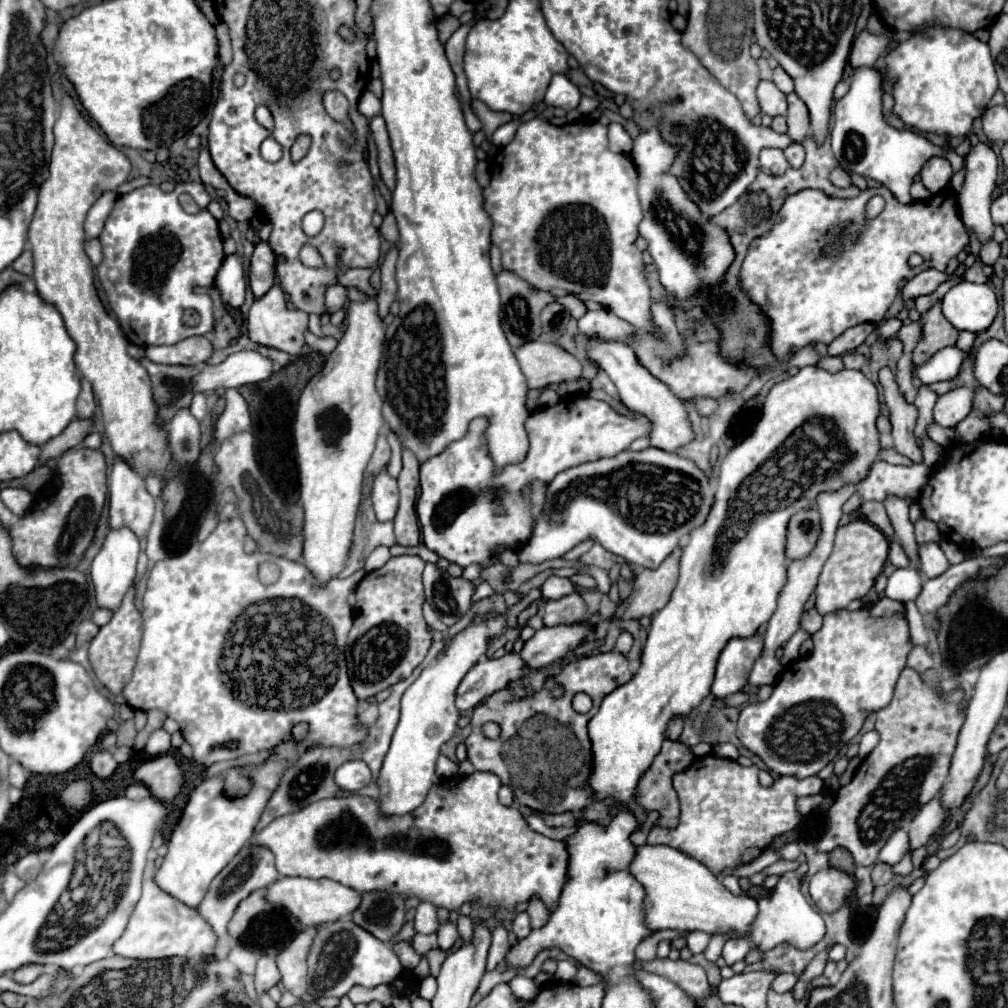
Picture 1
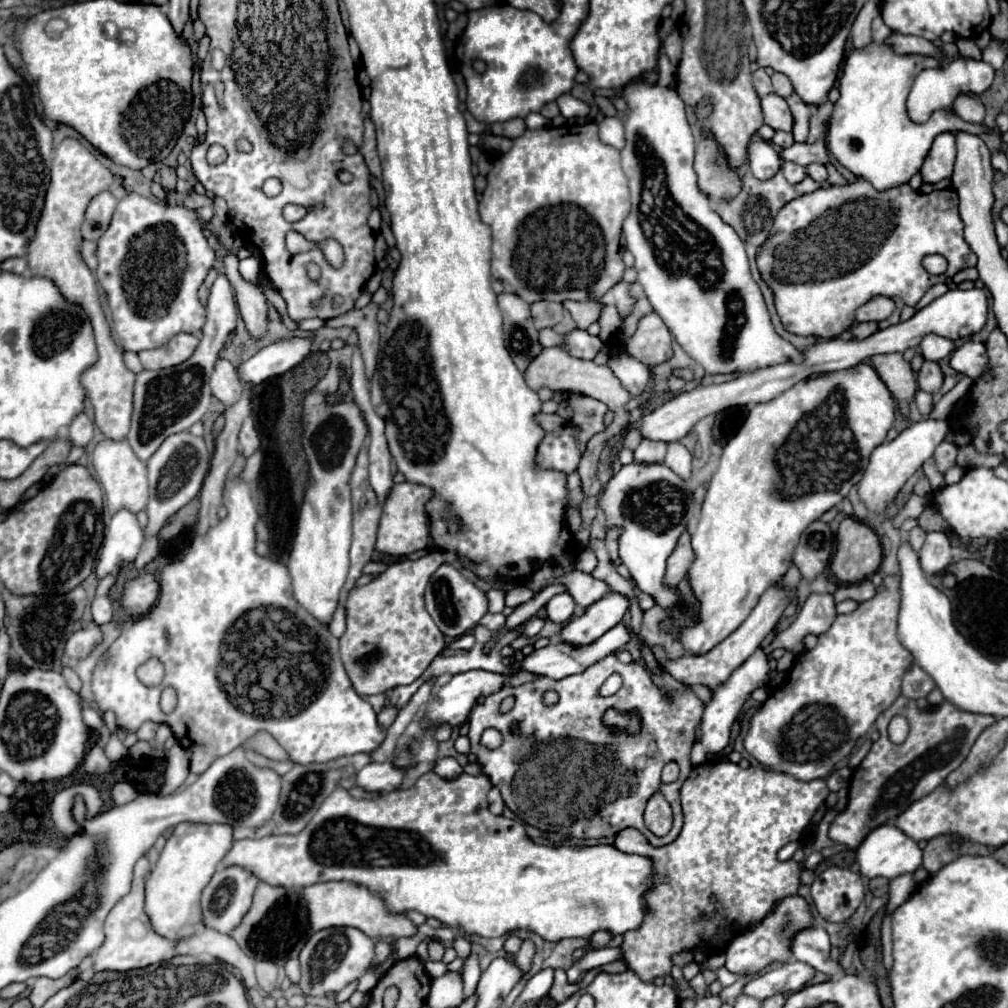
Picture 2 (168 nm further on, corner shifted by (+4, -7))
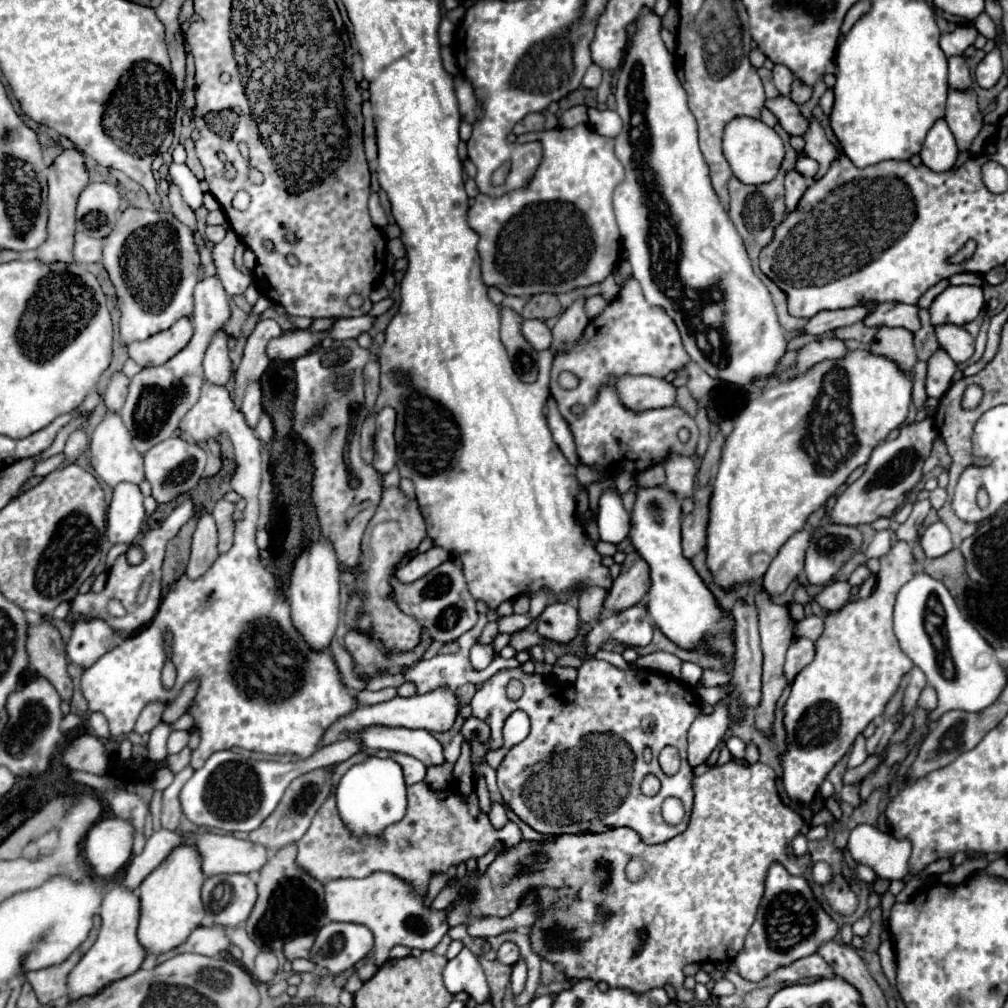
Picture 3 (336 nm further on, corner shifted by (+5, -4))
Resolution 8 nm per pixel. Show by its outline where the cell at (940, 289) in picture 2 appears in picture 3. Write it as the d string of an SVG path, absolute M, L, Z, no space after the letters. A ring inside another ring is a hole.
M956 274L950 278L950 284L970 284L970 286L982 286L984 280L978 274Z

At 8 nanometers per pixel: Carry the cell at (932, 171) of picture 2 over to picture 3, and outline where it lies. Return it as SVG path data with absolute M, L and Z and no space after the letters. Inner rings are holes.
M940 118L930 128L930 132L924 140L924 146L920 150L920 158L930 170L946 172L954 166L956 156L958 156L958 146L956 146L954 134L950 132L948 124Z

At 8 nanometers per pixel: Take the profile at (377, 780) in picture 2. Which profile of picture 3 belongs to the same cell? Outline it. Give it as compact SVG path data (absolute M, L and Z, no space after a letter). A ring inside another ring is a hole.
M376 750L374 754L380 756L380 758L388 758L388 756L394 758L394 760L402 766L402 770L404 770L404 780L406 780L408 786L410 786L410 784L416 784L416 782L422 782L424 776L426 776L426 766L424 766L420 760L412 758L412 756L396 754L396 752L388 752L388 750Z

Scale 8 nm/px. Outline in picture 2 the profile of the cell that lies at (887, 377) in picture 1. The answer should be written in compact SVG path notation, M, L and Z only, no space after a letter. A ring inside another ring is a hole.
M901 353L873 355L873 357L869 357L869 363L875 367L881 381L891 391L891 395L899 407L899 413L903 417L907 417L909 415L909 403L913 401L915 391L917 391L917 381L913 377L911 365L907 365L903 361Z

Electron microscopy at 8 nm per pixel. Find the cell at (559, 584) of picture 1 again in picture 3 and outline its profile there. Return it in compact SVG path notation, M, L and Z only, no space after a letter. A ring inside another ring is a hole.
M568 602L548 604L546 610L538 616L538 634L546 640L558 644L570 644L578 634L578 610Z

